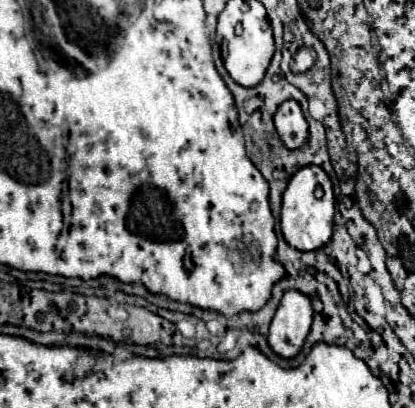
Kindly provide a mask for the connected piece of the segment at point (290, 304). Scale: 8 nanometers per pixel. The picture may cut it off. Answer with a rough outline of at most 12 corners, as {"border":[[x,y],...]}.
{"border":[[285,293],[271,321],[269,347],[285,359],[311,331],[309,297]]}

